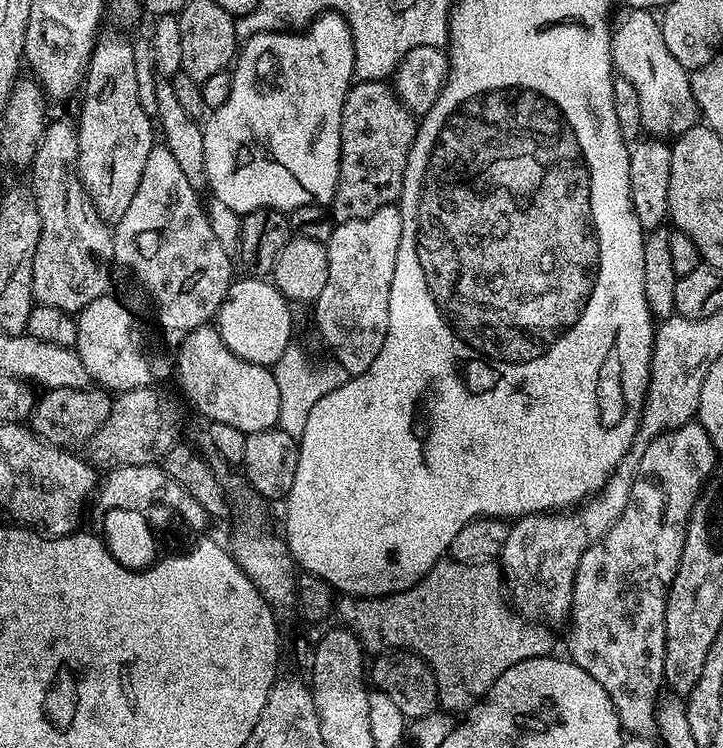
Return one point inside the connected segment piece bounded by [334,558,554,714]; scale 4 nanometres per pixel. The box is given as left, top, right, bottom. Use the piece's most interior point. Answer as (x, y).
(455, 618)

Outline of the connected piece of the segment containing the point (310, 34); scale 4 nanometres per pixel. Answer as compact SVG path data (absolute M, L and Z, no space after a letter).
M322 12L307 28L286 32L259 32L239 45L238 55L231 69L230 98L222 106L211 109L210 115L203 121L204 141L206 142L206 174L211 195L218 202L230 206L238 213L253 212L259 208L278 208L291 210L307 204L331 205L338 178L340 177L340 123L344 95L353 83L353 42L352 31L348 23L337 12Z

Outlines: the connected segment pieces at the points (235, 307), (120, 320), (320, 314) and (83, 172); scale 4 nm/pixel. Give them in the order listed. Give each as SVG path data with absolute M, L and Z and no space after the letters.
M245 276L240 280L235 279L230 290L227 292L227 298L224 299L222 306L216 315L216 327L223 338L227 348L244 360L252 361L255 364L265 366L275 365L285 353L292 338L292 308L291 303L277 290L276 285L269 279L257 276Z
M112 294L94 298L76 316L76 352L82 358L89 377L105 389L119 394L135 388L159 385L174 372L174 352L163 348L144 333L136 316Z
M387 204L366 218L341 220L327 240L330 275L326 287L314 301L316 328L328 343L331 359L348 371L349 377L370 370L370 362L378 358L382 342L386 342L386 330L390 326L390 282L394 282L394 266L398 258L398 246L402 242L402 214L396 204Z
M104 30L99 33L96 49L92 52L92 61L88 63L86 83L82 88L84 105L80 108L80 120L78 119L80 177L101 217L108 222L120 220L126 214L126 206L130 206L132 192L136 184L142 182L146 158L150 158L150 150L154 147L154 120L146 114L146 110L142 110L142 102L138 99L138 74L134 70L133 41L127 40L123 31L115 31Z

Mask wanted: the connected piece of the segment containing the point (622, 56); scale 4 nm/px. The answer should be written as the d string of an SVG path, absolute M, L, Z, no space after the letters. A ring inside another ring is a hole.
M632 10L624 15L628 16L622 17L620 25L617 23L612 29L612 67L638 90L638 102L642 106L640 119L643 131L656 138L678 137L694 124L692 87L688 81L690 72L666 48L657 17L651 11Z

